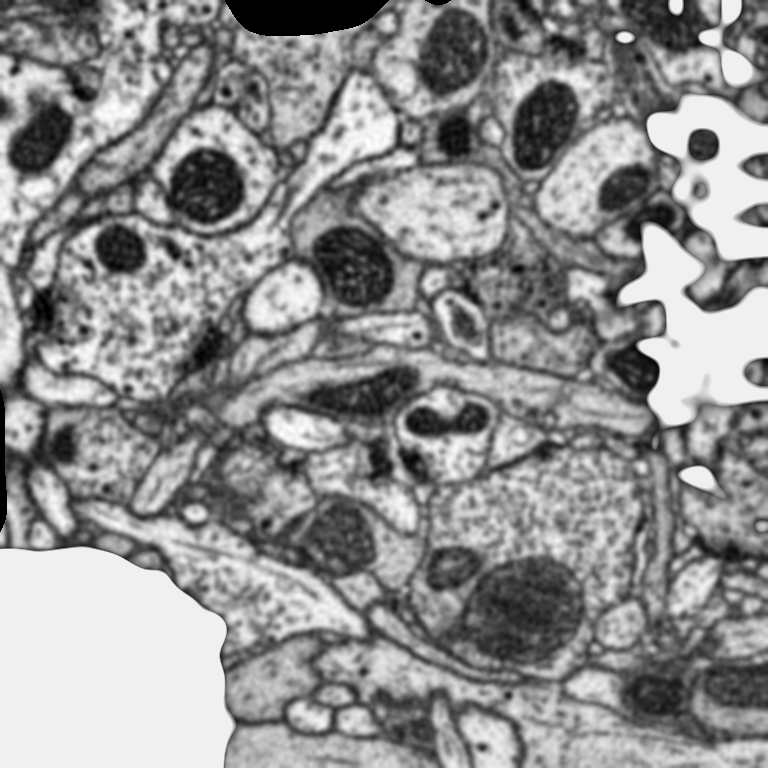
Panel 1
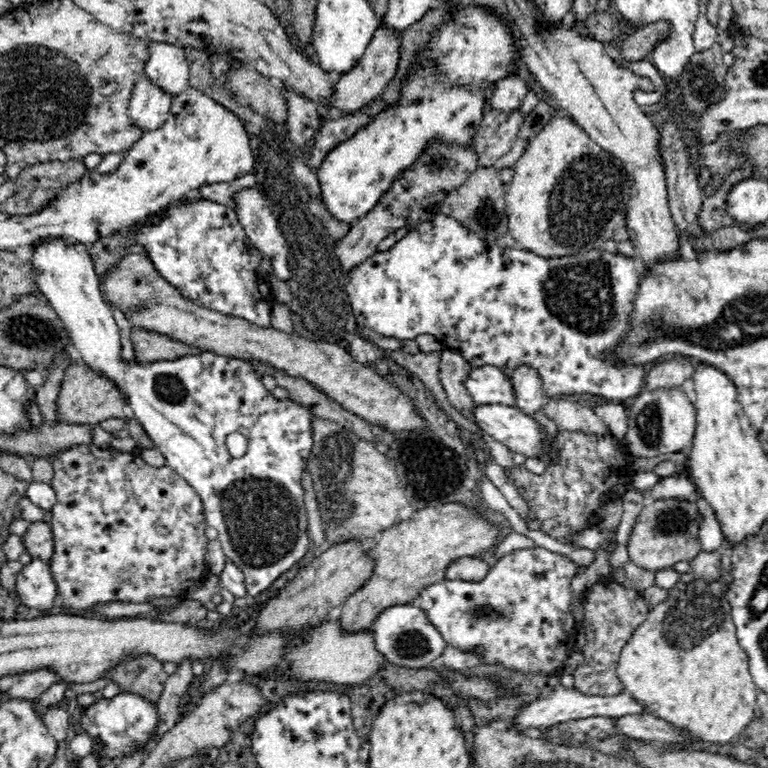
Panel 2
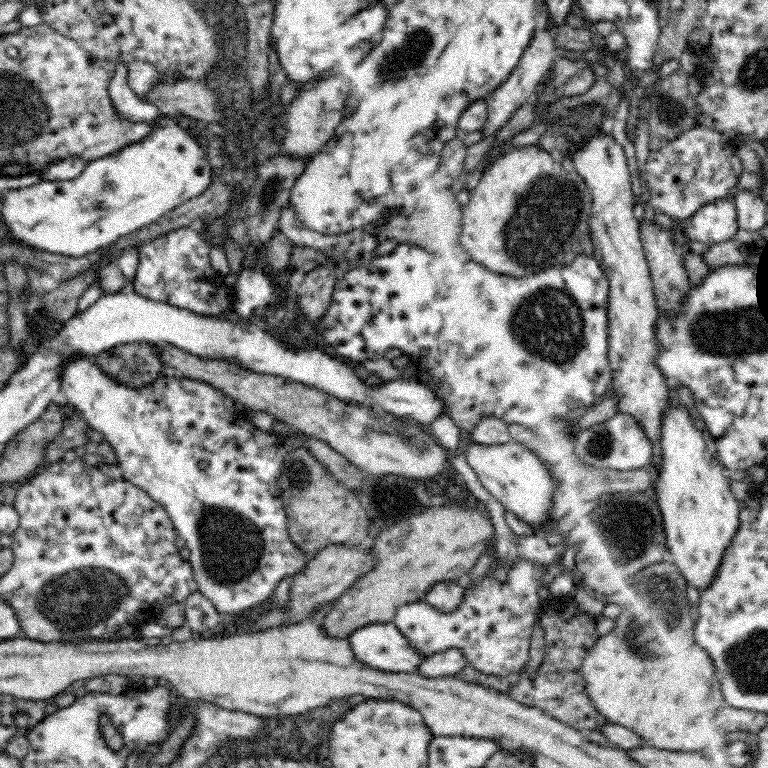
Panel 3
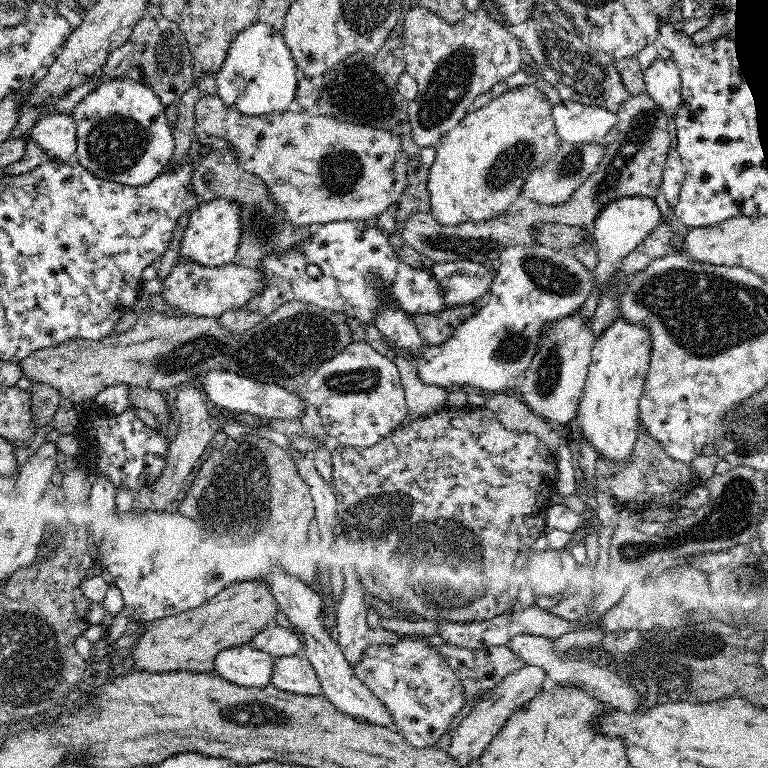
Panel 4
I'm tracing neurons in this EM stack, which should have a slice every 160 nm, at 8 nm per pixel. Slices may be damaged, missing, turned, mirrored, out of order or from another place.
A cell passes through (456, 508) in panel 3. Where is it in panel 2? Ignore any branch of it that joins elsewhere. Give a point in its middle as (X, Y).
(414, 554)

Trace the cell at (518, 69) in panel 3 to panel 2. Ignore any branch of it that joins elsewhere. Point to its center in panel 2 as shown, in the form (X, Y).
(585, 2)

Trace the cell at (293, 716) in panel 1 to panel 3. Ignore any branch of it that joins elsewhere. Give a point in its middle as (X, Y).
(381, 646)

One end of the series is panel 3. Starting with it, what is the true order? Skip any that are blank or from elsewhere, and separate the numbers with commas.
3, 2, 4, 1

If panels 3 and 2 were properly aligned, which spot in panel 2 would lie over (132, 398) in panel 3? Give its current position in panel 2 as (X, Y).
(170, 379)

